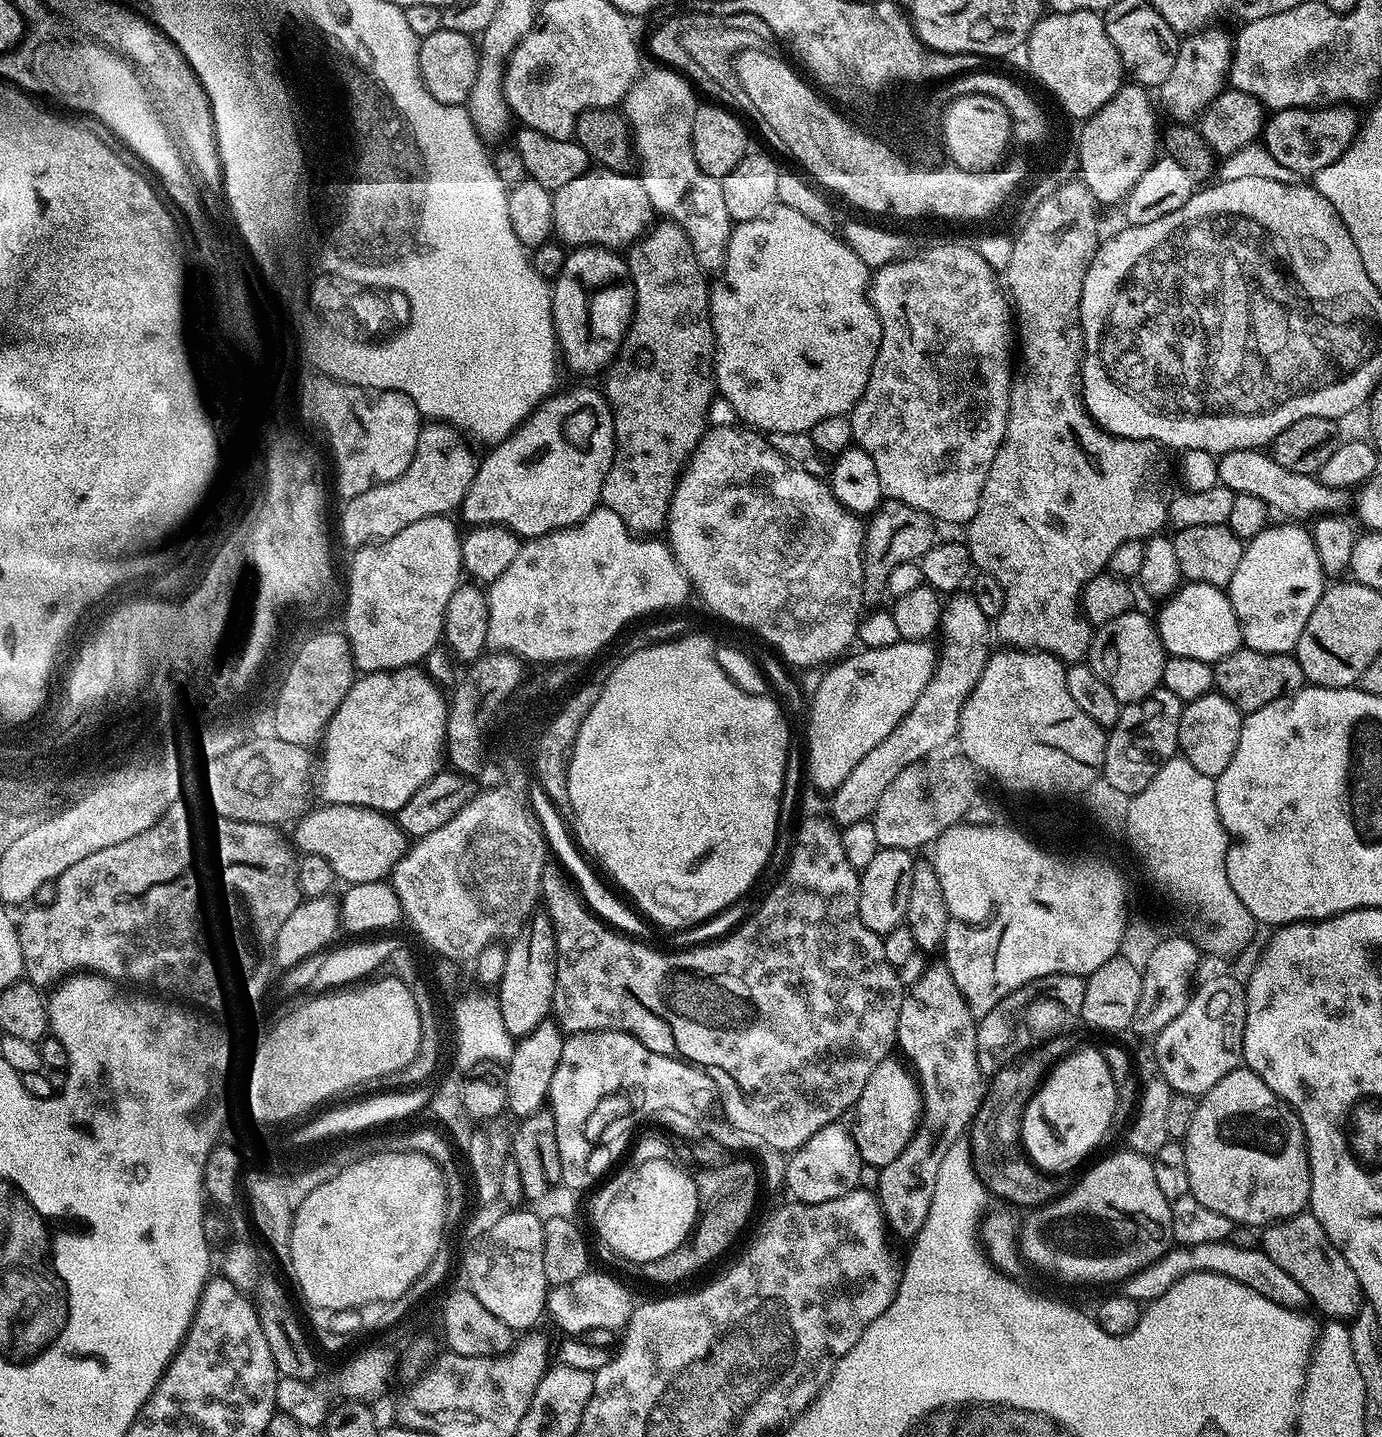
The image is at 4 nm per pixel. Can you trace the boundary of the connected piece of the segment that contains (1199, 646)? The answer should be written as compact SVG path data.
M1188 582L1172 592L1163 604L1164 609L1160 612L1160 620L1155 621L1155 626L1168 656L1198 658L1215 665L1217 660L1241 647L1240 623L1224 588Z

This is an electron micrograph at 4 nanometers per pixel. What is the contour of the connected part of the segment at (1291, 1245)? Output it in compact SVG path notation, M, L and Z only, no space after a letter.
M1305 1210L1287 1220L1267 1225L1263 1232L1264 1237L1258 1241L1259 1247L1270 1259L1278 1262L1278 1266L1282 1266L1282 1270L1286 1270L1286 1274L1298 1282L1298 1286L1302 1286L1305 1297L1309 1301L1313 1300L1325 1312L1325 1317L1354 1316L1362 1302L1360 1283L1354 1270L1350 1270L1350 1262L1346 1262L1330 1238L1326 1238L1326 1230L1322 1230L1322 1222L1318 1222L1318 1218Z

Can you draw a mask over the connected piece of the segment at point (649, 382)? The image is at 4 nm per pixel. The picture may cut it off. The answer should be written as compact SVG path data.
M657 223L635 245L635 248L637 247L636 252L627 253L628 270L634 277L636 286L636 311L634 319L627 325L627 328L629 327L628 333L625 334L624 340L622 336L618 351L611 361L610 369L612 368L612 377L608 380L608 388L606 387L608 403L611 404L616 418L616 458L611 470L608 472L608 477L604 479L604 490L600 495L600 499L603 507L614 510L614 514L618 514L618 518L622 518L624 525L633 534L656 534L659 533L656 532L659 528L661 531L667 525L668 512L671 510L672 496L676 493L676 485L679 484L682 473L688 467L692 456L695 455L696 449L700 445L700 440L704 437L704 433L710 427L708 411L712 408L712 399L717 399L718 396L718 387L716 385L716 333L712 331L710 291L708 292L707 280L709 277L705 275L700 267L696 252L692 248L691 236L687 231L682 230L679 223L673 223L672 225L658 225L659 223Z

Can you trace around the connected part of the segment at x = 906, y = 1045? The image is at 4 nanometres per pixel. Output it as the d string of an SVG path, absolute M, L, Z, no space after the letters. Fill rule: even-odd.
M940 962L940 965L928 969L917 978L913 988L911 985L902 1002L896 1043L899 1051L904 1051L903 1059L910 1065L918 1081L921 1105L927 1100L932 1102L940 1098L942 1080L944 1088L978 1088L976 1076L981 1070L978 1066L978 1049L976 1049L977 1023L977 1017L973 1016L970 1006L964 1000L964 995L958 990L947 963ZM946 1082L950 1084L946 1086Z

